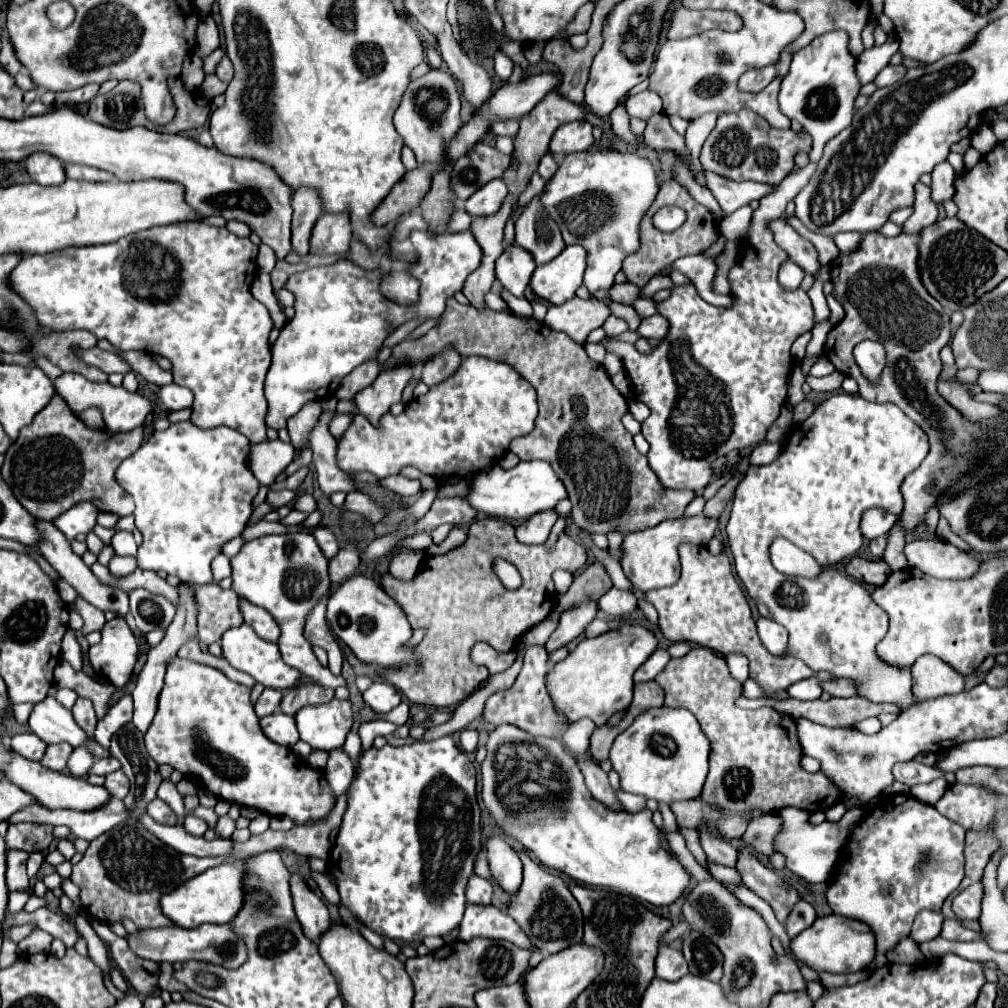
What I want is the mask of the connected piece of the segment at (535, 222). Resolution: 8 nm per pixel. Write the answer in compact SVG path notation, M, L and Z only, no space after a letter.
M541 194L533 196L533 200L521 210L515 222L515 242L523 244L523 248L533 254L537 266L547 264L563 252L565 242L559 226L545 214Z

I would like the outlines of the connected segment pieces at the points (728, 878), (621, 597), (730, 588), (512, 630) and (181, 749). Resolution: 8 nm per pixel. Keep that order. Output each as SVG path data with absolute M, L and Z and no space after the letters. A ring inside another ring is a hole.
M707 860L707 870L709 870L717 880L723 880L723 882L741 882L739 876L737 876L737 870L735 870L735 868L719 866L719 864Z
M611 588L609 592L605 592L599 598L599 608L607 614L615 614L615 616L623 616L629 614L637 608L637 598L629 592L629 590L619 590L619 588Z
M683 544L679 548L681 558L681 578L677 584L669 588L649 590L645 596L659 612L659 628L665 638L671 642L693 642L705 648L711 648L719 654L741 652L749 658L751 678L761 684L767 692L787 690L791 684L817 676L823 682L823 690L831 696L857 696L857 682L837 678L831 672L813 672L801 660L779 660L777 656L769 654L757 636L757 626L751 616L749 602L739 588L731 572L731 562L725 554L711 556L705 546Z
M475 520L469 526L469 538L465 544L443 556L427 558L413 580L403 582L391 574L383 576L385 592L401 606L413 630L427 628L427 634L415 648L421 658L421 668L401 668L397 672L381 670L381 676L389 684L397 686L413 704L433 708L457 706L489 676L485 666L477 666L469 658L475 642L487 642L497 652L515 650L519 636L545 620L557 604L551 574L555 570L577 572L585 566L585 562L585 546L567 534L561 534L555 550L547 552L545 546L521 544L515 538L515 528L507 520ZM495 558L505 558L519 570L523 576L523 586L519 590L511 592L499 582L493 574Z
M175 656L167 662L165 686L159 694L159 708L155 720L145 734L145 748L157 764L169 764L187 778L195 778L209 794L221 796L241 806L257 808L269 816L289 816L297 824L301 820L319 820L333 808L335 800L329 796L329 784L325 784L323 772L313 770L303 758L295 756L291 748L271 742L261 726L249 700L251 690L239 682L229 680L221 670L207 664L197 664Z

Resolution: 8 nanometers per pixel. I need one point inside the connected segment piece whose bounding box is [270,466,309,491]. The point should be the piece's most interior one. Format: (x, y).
(292, 482)

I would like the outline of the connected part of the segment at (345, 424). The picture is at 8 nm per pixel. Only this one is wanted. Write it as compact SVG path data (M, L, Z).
M335 414L335 418L333 418L331 424L329 424L331 436L339 442L339 440L343 438L345 430L349 428L349 424L351 424L351 416L349 416L349 414Z

